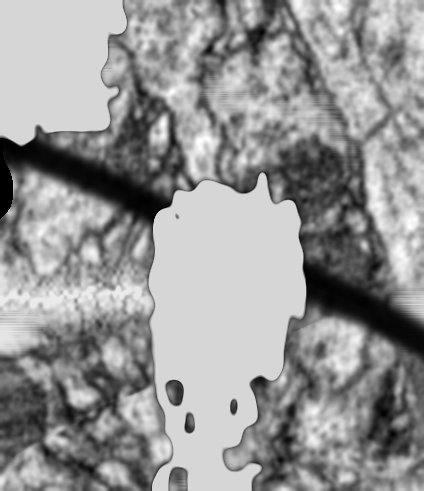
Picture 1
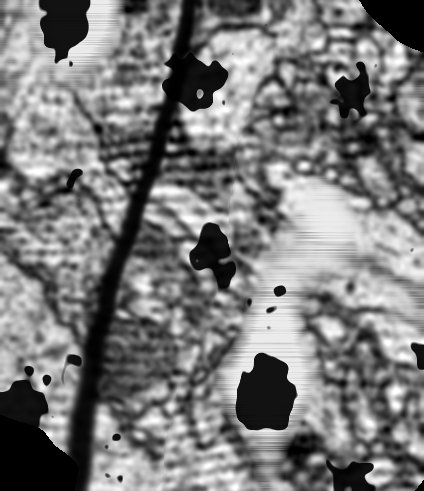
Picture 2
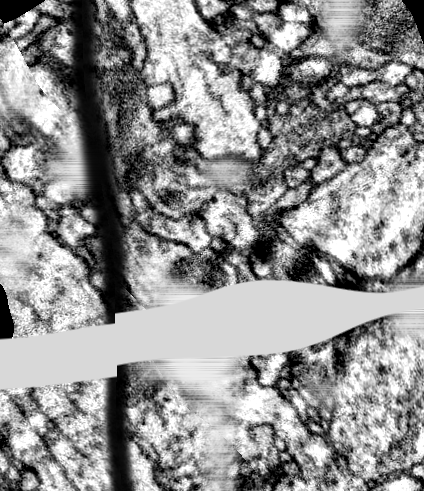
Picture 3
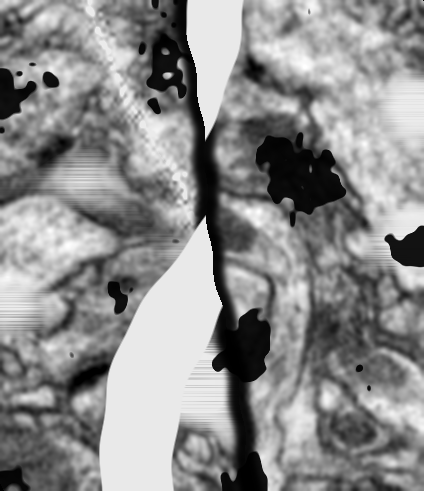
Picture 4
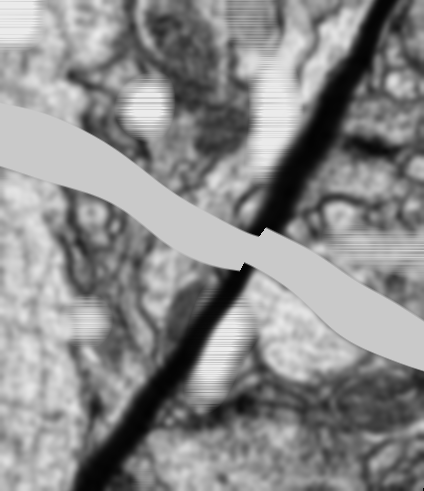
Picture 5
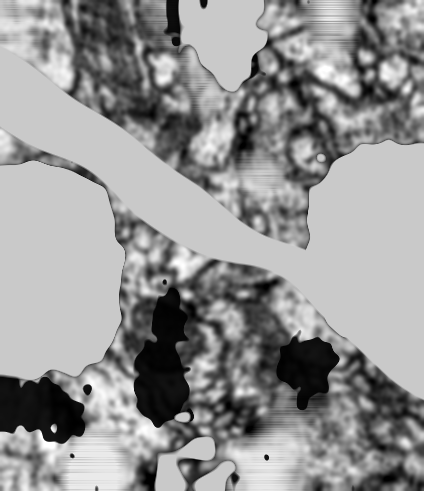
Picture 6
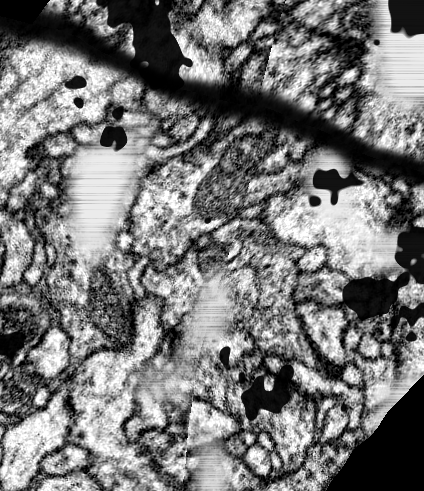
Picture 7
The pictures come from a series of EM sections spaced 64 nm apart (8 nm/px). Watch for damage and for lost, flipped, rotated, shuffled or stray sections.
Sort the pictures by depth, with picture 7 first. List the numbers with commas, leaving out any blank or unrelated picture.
7, 6, 5, 4, 3, 2, 1

